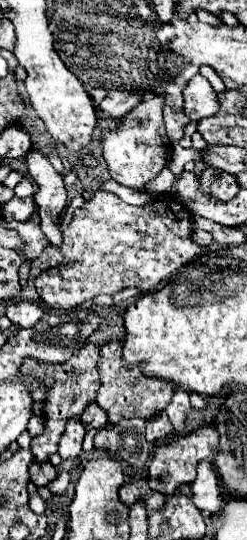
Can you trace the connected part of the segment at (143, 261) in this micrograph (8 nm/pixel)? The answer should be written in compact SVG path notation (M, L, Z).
M99 190L73 212L59 250L71 262L39 274L35 288L49 308L69 310L95 294L115 294L123 288L137 288L141 294L153 292L181 266L205 254L207 246L193 242L191 214L177 200L165 204L165 198L155 198L145 206L131 206L119 196Z

